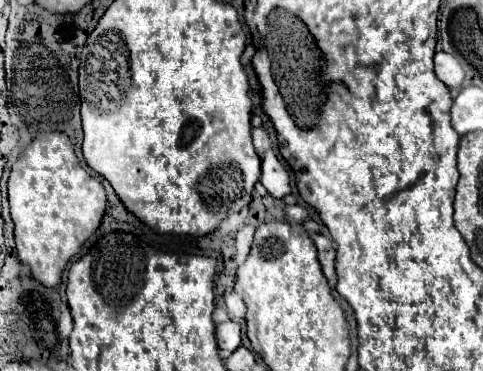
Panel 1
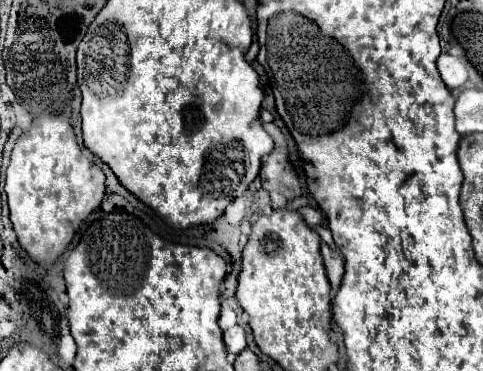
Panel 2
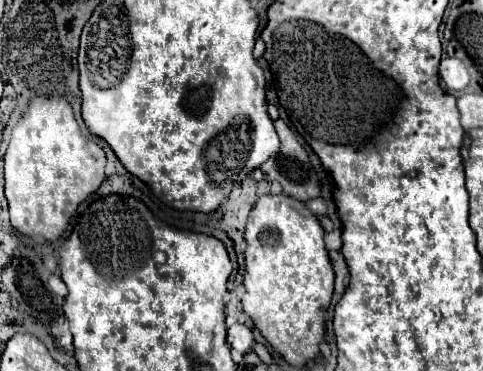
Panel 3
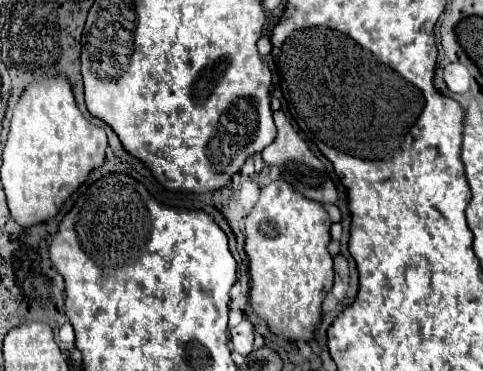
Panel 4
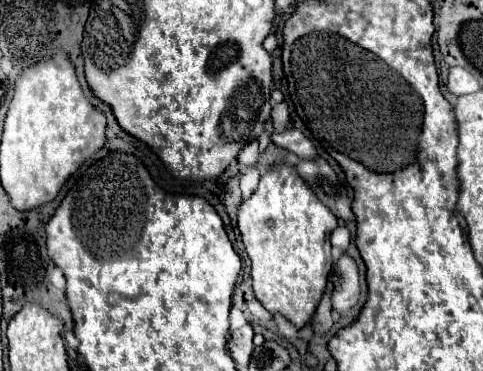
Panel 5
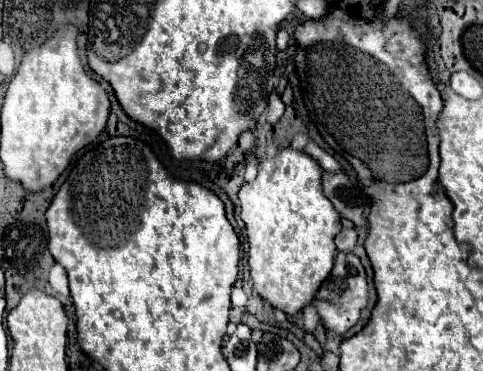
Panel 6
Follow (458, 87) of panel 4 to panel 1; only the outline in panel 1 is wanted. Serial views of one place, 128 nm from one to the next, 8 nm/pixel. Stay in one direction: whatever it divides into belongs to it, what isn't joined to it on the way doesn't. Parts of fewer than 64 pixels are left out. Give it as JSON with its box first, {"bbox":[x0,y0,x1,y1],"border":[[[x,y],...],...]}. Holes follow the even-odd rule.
{"bbox":[434,52,464,88],"border":[[[436,52],[434,56],[434,64],[436,64],[436,76],[448,86],[448,88],[458,88],[464,80],[464,70],[460,66],[460,62],[448,54],[448,52]]]}

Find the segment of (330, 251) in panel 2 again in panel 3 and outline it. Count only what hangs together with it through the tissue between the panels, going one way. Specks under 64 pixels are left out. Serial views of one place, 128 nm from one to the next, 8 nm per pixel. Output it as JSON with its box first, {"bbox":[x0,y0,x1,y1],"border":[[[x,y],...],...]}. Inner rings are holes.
{"bbox":[330,252,348,294],"border":[[[330,252],[330,260],[332,260],[332,266],[334,266],[334,272],[336,272],[336,294],[344,294],[346,286],[344,286],[344,280],[348,278],[348,266],[346,266],[346,260],[340,252]]]}

